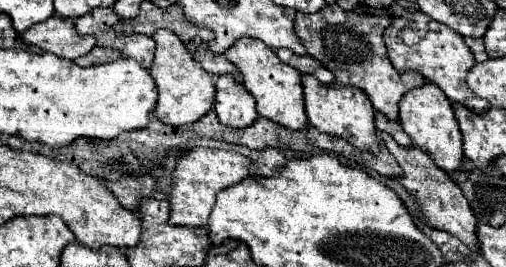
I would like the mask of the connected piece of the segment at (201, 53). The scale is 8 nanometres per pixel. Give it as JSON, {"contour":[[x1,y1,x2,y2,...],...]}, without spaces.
{"contour":[[196,41,196,55,194,57,198,59,198,63,208,73,212,73,212,75,224,75,224,73,228,73,228,75,232,75,232,77,236,77,236,79,242,81,242,73,226,59,226,55,214,55,212,51,206,49,206,45,202,41]]}

